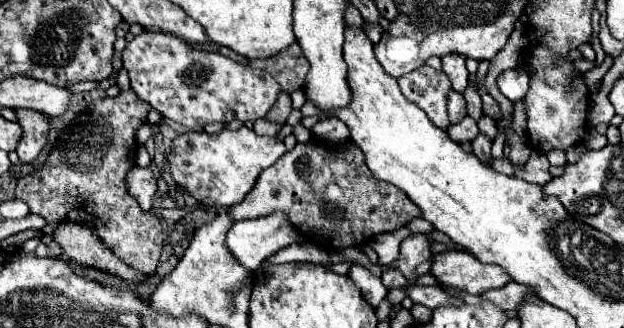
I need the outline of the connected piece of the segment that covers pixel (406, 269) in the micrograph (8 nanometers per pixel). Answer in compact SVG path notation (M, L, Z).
M418 233L418 235L410 235L402 241L400 245L400 257L390 263L392 269L398 269L406 279L416 279L414 275L414 269L422 263L422 261L428 261L432 251L430 251L430 245L432 245L432 239Z

